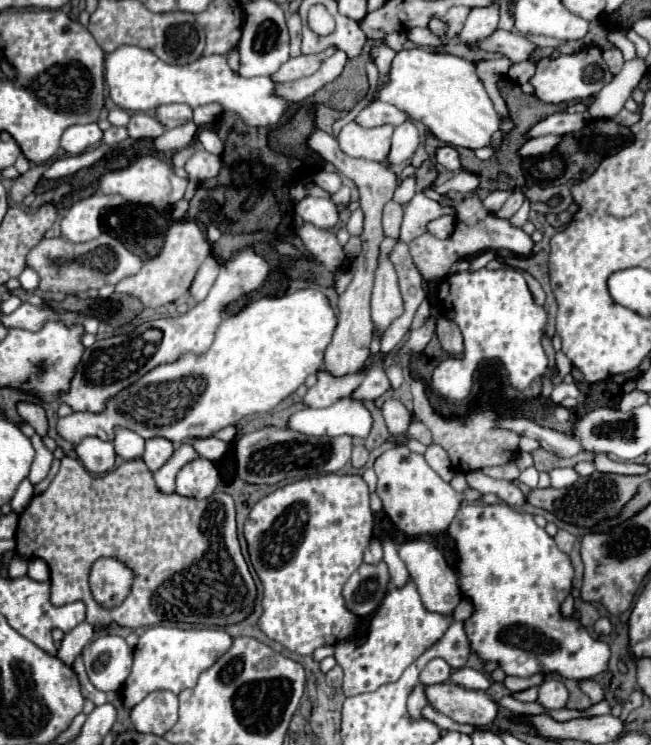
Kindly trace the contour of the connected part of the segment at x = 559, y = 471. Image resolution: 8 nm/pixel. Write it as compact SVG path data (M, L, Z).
M556 468L550 472L550 478L552 478L554 488L566 488L574 484L580 478L580 474L574 468Z

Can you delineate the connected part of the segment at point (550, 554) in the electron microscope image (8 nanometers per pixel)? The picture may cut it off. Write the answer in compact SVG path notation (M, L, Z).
M466 504L458 510L456 518L448 528L450 538L456 542L458 562L454 566L464 598L470 598L474 614L464 620L464 632L470 642L470 650L482 660L496 662L508 676L530 678L536 674L560 676L570 680L586 680L606 670L610 648L608 644L594 640L586 628L582 630L580 622L574 618L564 618L560 606L572 590L574 568L570 556L564 554L552 536L544 528L536 526L532 514L518 512L512 506L498 504Z

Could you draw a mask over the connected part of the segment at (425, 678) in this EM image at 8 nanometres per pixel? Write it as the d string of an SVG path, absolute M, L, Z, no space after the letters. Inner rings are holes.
M434 658L430 660L424 670L420 672L420 682L422 684L442 684L450 678L450 666L442 660L442 658Z

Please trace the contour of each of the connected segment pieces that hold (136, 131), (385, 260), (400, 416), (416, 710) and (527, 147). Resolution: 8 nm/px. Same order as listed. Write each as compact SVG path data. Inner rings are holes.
M132 114L130 122L128 122L128 134L132 138L158 138L166 132L166 128L154 118L154 116L148 116L148 114Z
M384 238L380 244L380 256L378 256L376 280L374 280L374 292L372 292L372 322L378 332L384 332L390 326L390 322L402 316L404 312L396 270L394 270L394 264L390 264L390 252L394 244L396 240L392 238Z
M388 398L382 406L382 414L384 414L384 420L386 420L386 426L388 426L388 432L392 436L402 436L408 432L408 426L410 426L410 412L406 410L406 406L398 400L392 400Z
M416 684L414 690L412 690L412 694L408 696L408 712L410 712L412 720L420 720L422 718L422 708L428 704L422 688L424 688L422 684Z
M540 136L540 138L534 138L534 140L528 140L520 146L518 150L518 156L526 158L526 156L540 156L540 154L548 154L558 142L560 142L562 136Z

